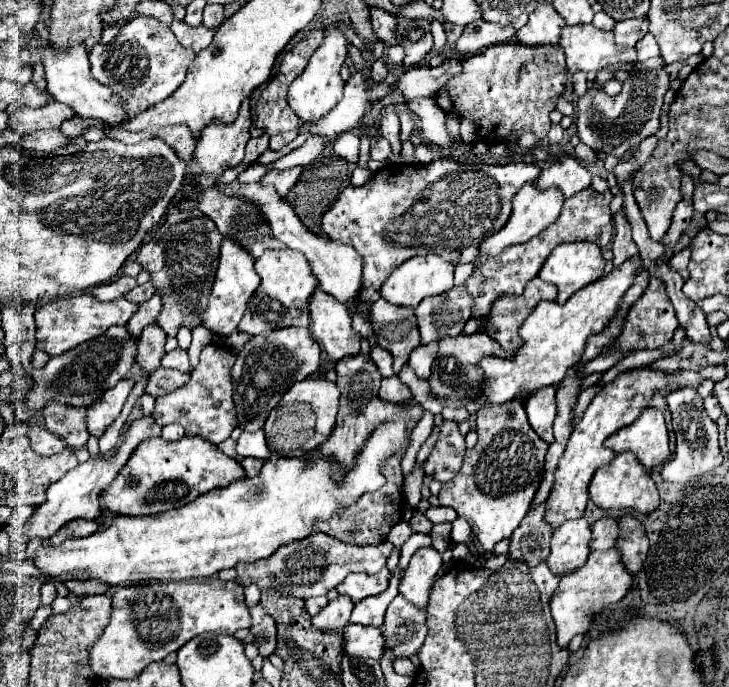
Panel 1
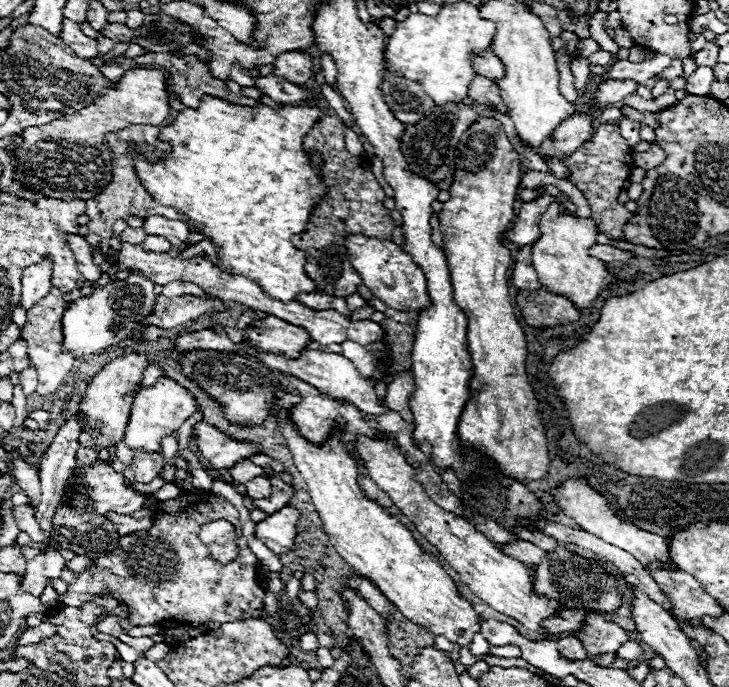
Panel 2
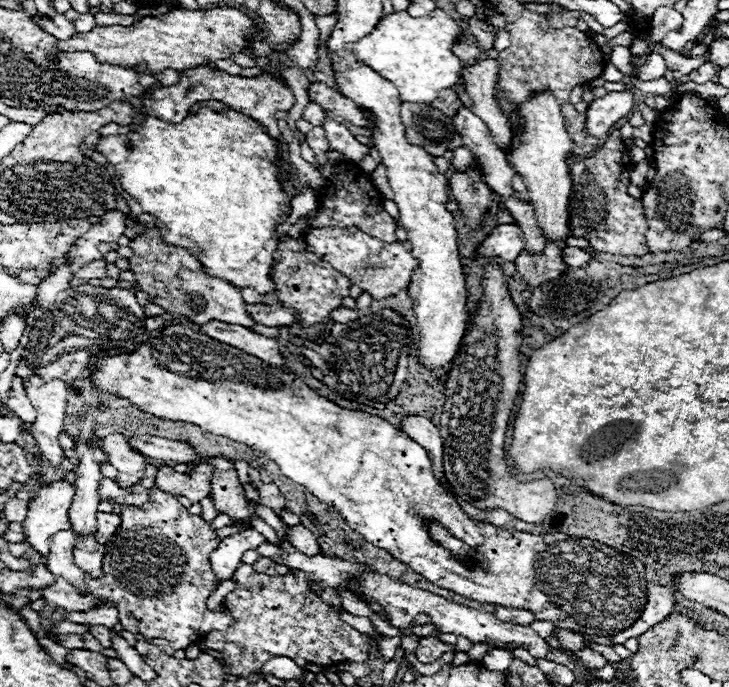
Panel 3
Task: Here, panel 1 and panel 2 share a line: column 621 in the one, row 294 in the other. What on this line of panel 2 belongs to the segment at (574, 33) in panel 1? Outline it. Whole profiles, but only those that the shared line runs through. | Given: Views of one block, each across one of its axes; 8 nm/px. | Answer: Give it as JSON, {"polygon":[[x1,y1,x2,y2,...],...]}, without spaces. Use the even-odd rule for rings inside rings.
{"polygon":[[50,288,48,296,38,300,30,310,26,324,22,326,22,338,28,344,28,356,30,362,38,370,38,394,52,394,58,390,60,384,64,384,68,372,72,370,76,358,72,352,64,352,64,336,62,336,62,314,64,314,64,294,58,288],[72,358,72,364,70,364]]}

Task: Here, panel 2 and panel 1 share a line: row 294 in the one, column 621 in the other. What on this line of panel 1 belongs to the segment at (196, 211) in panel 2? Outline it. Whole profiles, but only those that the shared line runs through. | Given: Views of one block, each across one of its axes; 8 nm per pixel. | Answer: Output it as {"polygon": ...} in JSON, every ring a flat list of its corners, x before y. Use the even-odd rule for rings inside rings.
{"polygon":[[636,256,632,260,626,260,620,270,612,270,610,276,604,276,594,284,588,284,580,292,572,294,566,304,540,302,520,328,520,336,524,338,524,344,520,346,520,350,516,350,512,360,494,358,494,356,482,358,480,366,486,374,484,394,488,396,488,402,504,404,508,400,514,400,520,388,534,392,544,386,562,382,566,370,580,362,586,338,602,332,604,326,608,326,608,322,616,316,620,298,632,286,640,270,642,270,642,260,640,256]]}

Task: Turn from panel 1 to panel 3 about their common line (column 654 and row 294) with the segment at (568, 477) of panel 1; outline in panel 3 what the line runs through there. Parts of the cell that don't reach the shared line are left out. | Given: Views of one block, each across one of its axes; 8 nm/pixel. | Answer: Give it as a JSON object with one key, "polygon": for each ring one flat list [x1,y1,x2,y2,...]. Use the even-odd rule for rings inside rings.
{"polygon":[[314,228,306,234,308,250,332,264,338,272,344,272,352,284,360,286,374,300,394,296,396,292,408,288,418,260,412,256,412,244,404,242,382,242,374,236,368,236,360,228]]}

